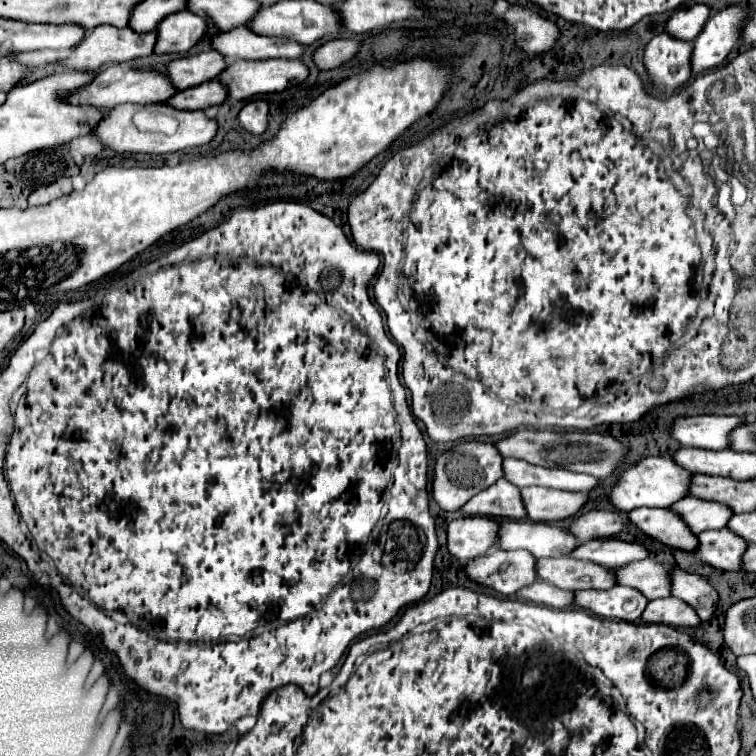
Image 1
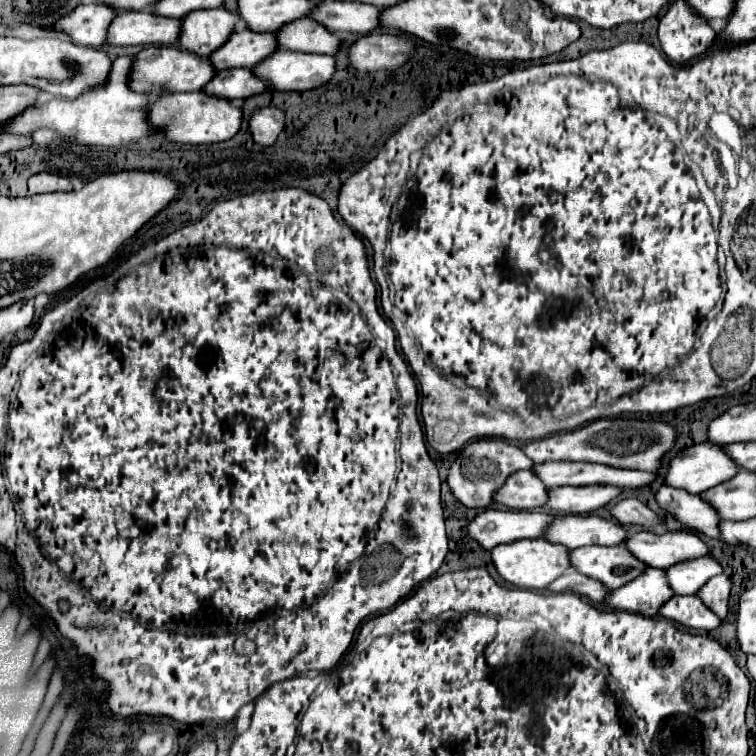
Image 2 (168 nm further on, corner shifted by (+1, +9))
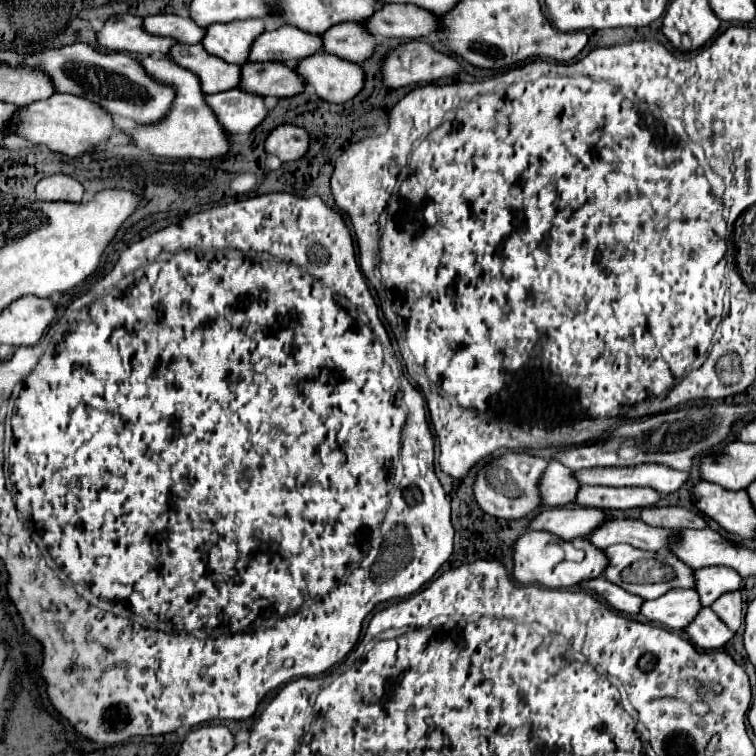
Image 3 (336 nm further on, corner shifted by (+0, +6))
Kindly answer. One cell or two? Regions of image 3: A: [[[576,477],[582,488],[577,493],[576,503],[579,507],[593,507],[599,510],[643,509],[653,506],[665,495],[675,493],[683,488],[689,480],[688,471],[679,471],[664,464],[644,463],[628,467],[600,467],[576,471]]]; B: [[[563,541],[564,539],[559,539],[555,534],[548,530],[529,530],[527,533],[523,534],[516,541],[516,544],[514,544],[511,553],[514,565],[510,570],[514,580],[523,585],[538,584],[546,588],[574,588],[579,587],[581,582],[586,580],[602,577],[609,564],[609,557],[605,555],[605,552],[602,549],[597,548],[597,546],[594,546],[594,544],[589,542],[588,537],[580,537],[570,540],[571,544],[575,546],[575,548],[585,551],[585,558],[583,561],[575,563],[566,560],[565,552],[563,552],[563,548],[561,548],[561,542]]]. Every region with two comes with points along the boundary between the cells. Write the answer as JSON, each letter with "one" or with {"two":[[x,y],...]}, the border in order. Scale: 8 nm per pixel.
{"A":{"two":[[582,485],[646,485],[664,495]]},"B":"one"}

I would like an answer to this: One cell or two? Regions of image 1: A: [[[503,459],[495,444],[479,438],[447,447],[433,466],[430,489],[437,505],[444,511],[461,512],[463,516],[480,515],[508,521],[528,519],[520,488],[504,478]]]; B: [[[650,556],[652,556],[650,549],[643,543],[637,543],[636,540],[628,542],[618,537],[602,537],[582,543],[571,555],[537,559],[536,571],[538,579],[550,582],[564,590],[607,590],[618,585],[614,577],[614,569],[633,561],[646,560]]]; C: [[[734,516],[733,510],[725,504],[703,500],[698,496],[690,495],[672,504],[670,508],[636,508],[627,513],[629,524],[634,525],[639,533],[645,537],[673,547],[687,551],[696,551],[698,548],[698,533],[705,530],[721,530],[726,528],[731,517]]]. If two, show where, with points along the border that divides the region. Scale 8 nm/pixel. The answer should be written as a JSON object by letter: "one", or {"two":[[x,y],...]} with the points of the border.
{"A":{"two":[[503,477],[497,479],[489,487],[479,491],[461,511]]},"B":{"two":[[569,556],[587,559],[612,570]]},"C":{"two":[[670,509],[673,509],[697,535]]}}

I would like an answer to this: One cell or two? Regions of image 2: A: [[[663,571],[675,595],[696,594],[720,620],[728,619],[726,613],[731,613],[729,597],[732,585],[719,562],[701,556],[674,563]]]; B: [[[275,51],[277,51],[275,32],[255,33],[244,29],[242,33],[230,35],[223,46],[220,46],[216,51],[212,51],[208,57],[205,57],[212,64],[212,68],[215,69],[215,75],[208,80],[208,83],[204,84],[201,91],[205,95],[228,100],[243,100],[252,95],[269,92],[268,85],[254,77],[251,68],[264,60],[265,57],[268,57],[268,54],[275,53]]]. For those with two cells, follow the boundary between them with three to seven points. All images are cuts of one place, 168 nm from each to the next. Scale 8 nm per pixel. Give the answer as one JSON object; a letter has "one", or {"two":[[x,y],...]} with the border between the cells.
{"A":{"two":[[722,574],[712,576],[694,593]]},"B":{"two":[[250,70],[245,67],[233,67],[215,72]]}}

